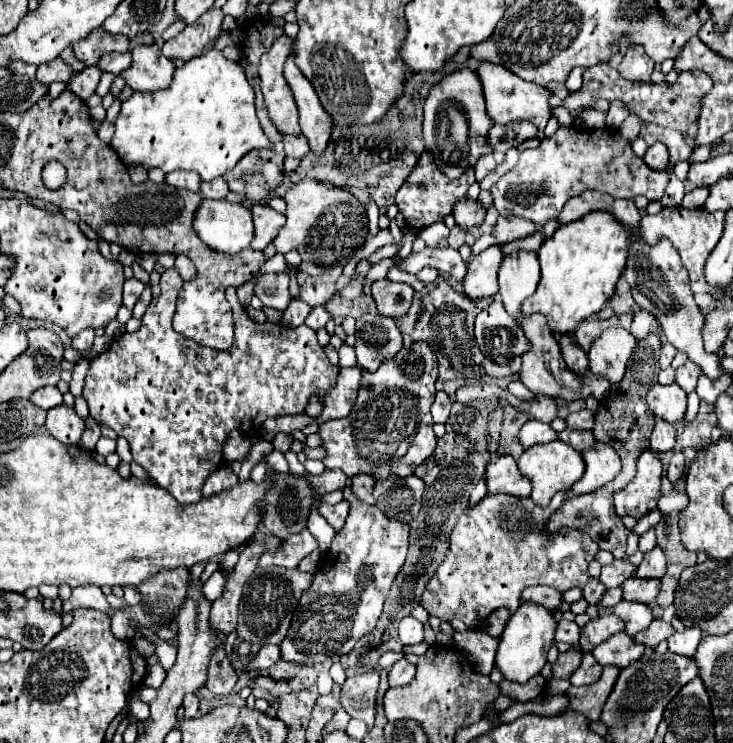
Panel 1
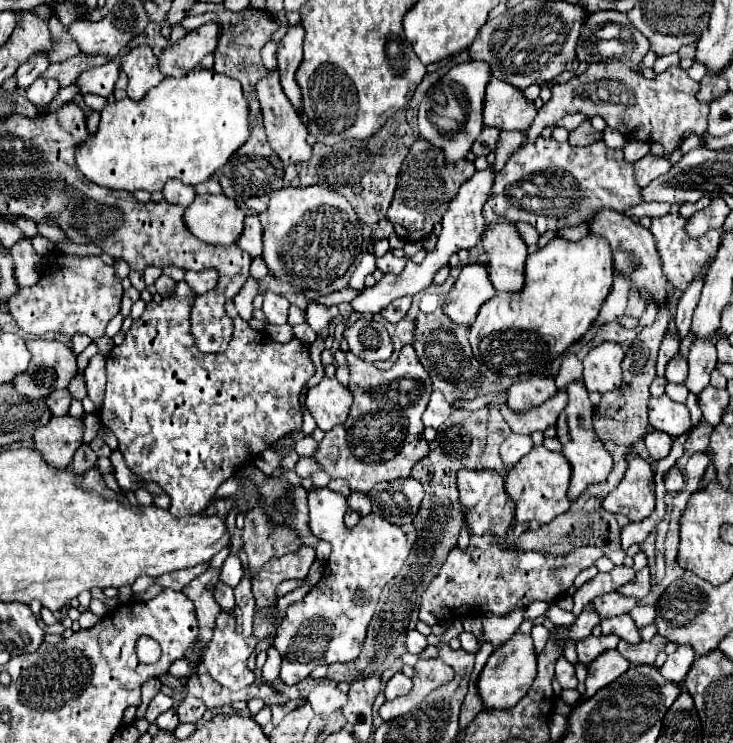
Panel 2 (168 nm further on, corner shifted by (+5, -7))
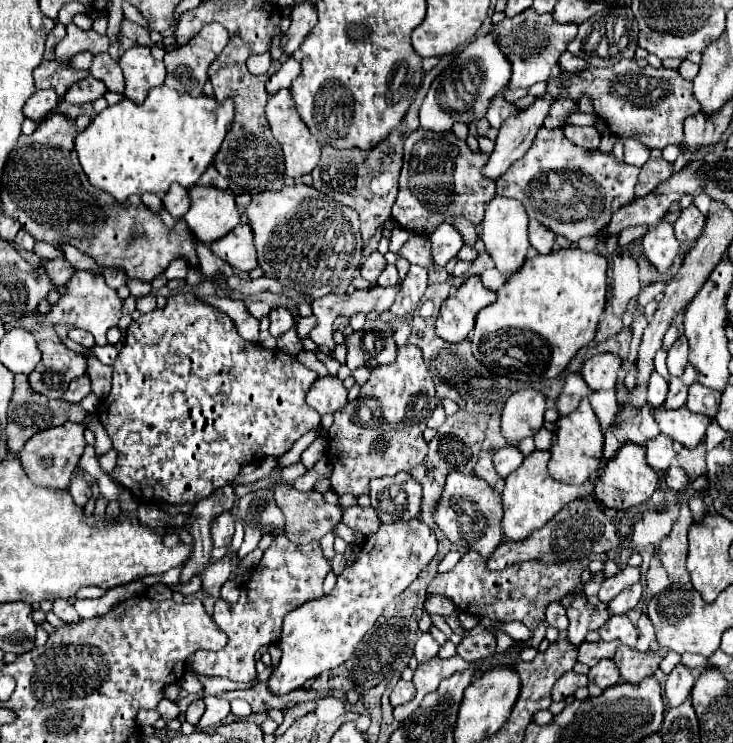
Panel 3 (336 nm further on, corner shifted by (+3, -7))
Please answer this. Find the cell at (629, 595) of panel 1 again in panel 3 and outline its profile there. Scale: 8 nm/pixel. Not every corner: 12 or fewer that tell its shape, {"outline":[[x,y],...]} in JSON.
{"outline":[[581,596],[567,608],[567,638],[579,646],[609,620],[607,604]]}

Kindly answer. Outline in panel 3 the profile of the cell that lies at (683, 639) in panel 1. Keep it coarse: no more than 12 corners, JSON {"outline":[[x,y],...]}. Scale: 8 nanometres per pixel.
{"outline":[[677,664],[665,682],[669,708],[689,700],[695,678]]}

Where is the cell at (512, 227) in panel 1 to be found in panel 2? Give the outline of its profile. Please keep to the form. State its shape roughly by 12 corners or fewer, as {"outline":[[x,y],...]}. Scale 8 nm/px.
{"outline":[[521,222],[517,230],[527,246],[537,244],[539,232]]}

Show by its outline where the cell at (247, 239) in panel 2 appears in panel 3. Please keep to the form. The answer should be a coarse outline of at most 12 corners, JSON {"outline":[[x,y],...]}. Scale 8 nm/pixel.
{"outline":[[249,224],[211,244],[211,252],[237,270],[257,266]]}

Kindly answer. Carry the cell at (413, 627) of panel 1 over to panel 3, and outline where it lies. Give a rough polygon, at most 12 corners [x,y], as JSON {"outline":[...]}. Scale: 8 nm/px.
{"outline":[[421,634],[415,644],[417,662],[427,662],[439,652],[431,634]]}

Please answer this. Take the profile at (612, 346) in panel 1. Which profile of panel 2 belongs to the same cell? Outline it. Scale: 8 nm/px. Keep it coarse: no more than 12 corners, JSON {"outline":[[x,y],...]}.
{"outline":[[601,342],[583,360],[589,392],[621,386],[623,348]]}

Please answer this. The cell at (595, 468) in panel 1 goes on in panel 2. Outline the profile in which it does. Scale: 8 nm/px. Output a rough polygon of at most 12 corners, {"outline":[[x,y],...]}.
{"outline":[[581,380],[569,404],[557,438],[571,464],[567,496],[607,480],[613,456],[591,426],[593,404]]}

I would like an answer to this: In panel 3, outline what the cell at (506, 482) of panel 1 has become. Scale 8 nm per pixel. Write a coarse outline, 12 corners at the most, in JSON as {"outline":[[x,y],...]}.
{"outline":[[447,474],[433,520],[449,542],[489,558],[503,542],[501,496]]}

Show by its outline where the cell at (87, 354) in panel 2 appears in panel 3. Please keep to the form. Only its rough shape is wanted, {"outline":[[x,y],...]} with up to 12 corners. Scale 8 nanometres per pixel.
{"outline":[[95,346],[95,356],[103,364],[113,364],[113,346]]}

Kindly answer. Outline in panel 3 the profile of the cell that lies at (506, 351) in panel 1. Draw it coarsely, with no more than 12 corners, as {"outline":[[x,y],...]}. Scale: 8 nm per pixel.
{"outline":[[525,260],[471,346],[521,382],[559,376],[595,338],[607,260]]}

